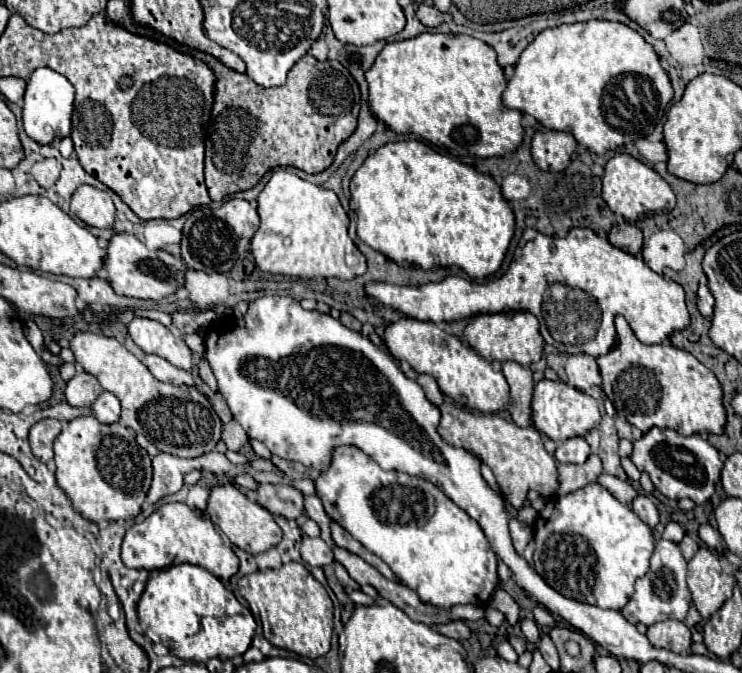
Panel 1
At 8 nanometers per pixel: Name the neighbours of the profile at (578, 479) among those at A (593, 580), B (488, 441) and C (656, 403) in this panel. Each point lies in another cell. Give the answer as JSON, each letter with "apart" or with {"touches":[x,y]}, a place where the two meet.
{"A":{"touches":[576,489]},"B":{"touches":[558,478]},"C":"apart"}

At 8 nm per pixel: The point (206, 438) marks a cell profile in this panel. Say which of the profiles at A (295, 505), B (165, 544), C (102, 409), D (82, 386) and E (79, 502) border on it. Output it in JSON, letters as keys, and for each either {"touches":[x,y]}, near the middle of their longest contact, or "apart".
{"A":"apart","B":"apart","C":{"touches":[117,399]},"D":{"touches":[92,375]},"E":{"touches":[127,427]}}

